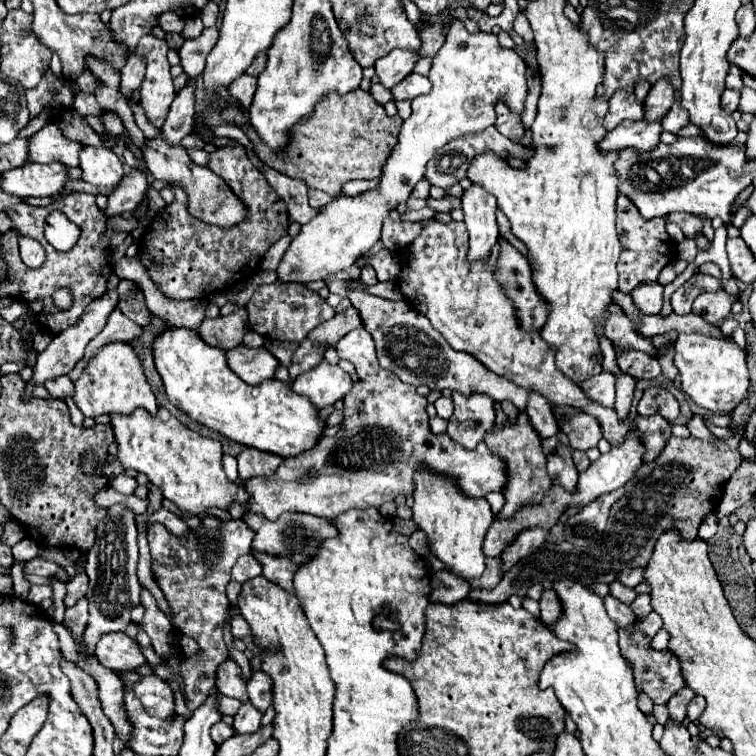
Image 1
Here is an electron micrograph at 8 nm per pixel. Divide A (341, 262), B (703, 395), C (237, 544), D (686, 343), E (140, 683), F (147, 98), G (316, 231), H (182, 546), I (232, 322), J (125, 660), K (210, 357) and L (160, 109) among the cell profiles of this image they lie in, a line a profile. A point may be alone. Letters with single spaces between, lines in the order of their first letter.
A G
B D
C H
E
F L
I
J
K

